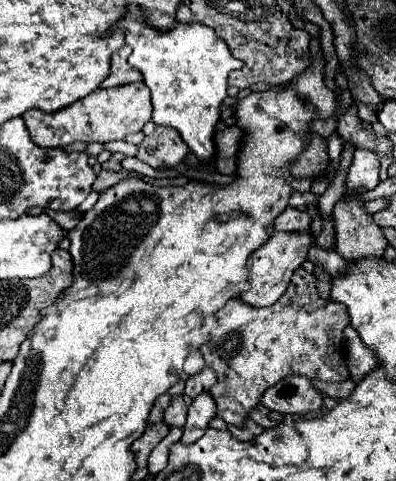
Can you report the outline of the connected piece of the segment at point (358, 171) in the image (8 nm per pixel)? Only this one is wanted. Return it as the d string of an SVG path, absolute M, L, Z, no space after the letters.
M356 149L354 161L346 177L348 189L374 189L378 185L378 171L380 171L380 157L368 149Z

